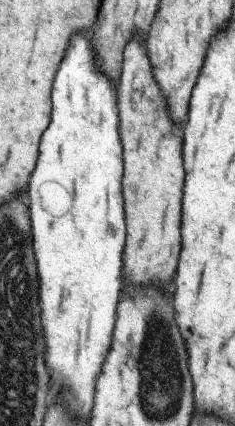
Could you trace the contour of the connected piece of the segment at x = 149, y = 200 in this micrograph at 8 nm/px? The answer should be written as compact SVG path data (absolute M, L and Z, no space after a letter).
M133 34L131 40L125 44L123 50L123 64L121 64L121 76L117 82L117 112L119 112L119 134L121 134L121 146L123 146L123 210L125 210L125 224L127 224L127 236L125 236L125 248L123 248L123 276L129 280L129 284L153 284L153 282L165 282L171 278L179 254L179 224L181 224L181 188L183 188L183 166L181 166L181 130L175 132L175 126L167 114L167 100L159 92L159 86L153 80L151 63L147 58L147 51L143 46L143 40L139 34Z

